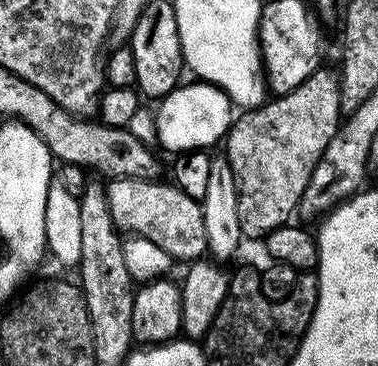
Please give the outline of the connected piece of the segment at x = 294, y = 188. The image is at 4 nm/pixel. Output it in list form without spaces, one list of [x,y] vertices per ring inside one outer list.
[[[326,68],[317,69],[297,88],[272,99],[272,102],[271,99],[264,101],[263,105],[240,113],[232,121],[225,137],[225,145],[227,144],[225,155],[235,176],[237,216],[240,218],[239,228],[244,239],[266,239],[269,232],[284,225],[290,219],[287,217],[298,211],[299,202],[306,185],[309,184],[311,173],[321,160],[326,145],[341,125],[339,74],[336,71]]]

